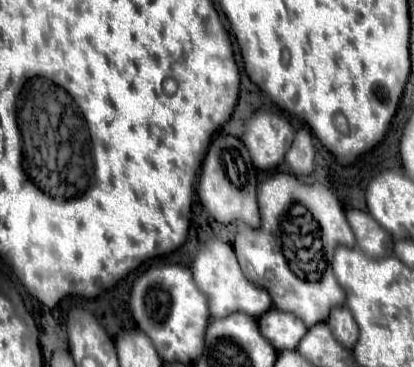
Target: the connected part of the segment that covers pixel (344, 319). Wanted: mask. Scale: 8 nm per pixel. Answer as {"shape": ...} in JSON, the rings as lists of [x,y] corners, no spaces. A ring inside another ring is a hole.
{"shape":[[[345,306],[331,310],[331,316],[329,316],[329,320],[327,320],[327,326],[331,328],[331,332],[335,334],[335,338],[337,338],[347,350],[351,350],[351,348],[355,346],[359,330],[357,330],[357,324],[355,324],[351,312],[349,312]]]}

